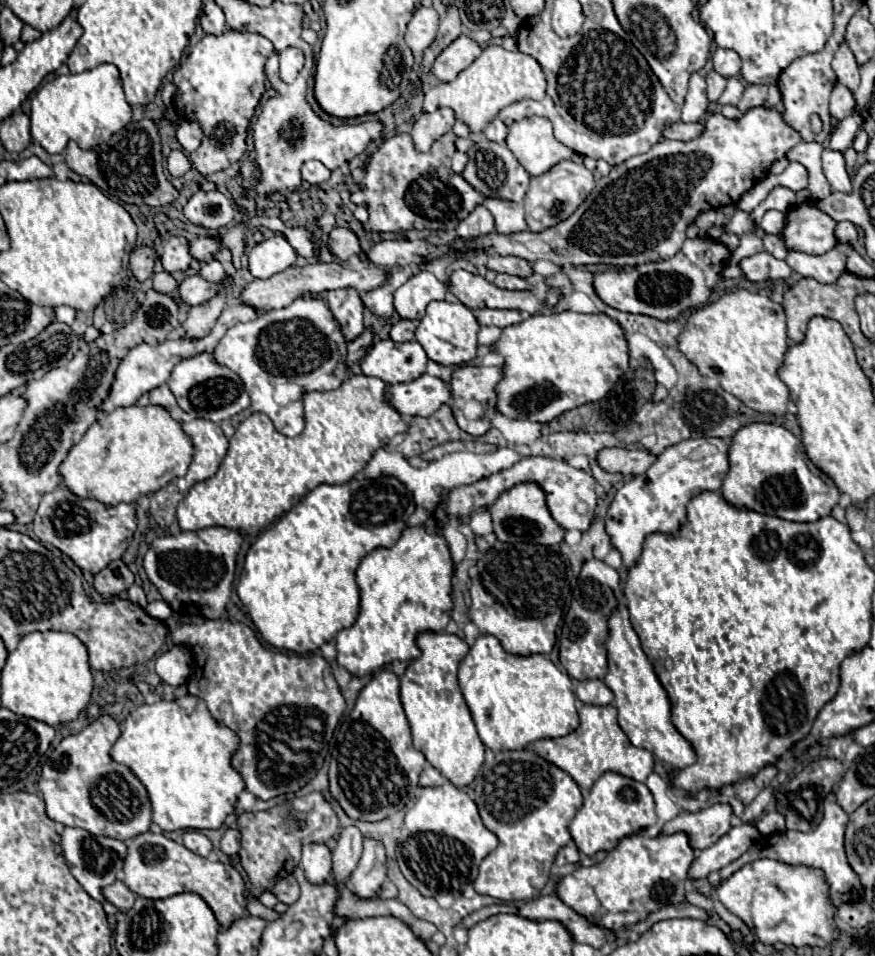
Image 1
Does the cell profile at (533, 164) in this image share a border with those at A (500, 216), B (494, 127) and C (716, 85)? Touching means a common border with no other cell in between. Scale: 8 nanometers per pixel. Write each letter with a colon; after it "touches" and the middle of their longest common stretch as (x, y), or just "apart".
A: apart
B: touches (506, 135)
C: apart

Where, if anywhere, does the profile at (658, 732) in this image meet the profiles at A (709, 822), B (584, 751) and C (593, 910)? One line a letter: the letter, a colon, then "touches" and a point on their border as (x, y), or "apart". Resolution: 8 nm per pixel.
A: apart
B: touches (628, 737)
C: apart

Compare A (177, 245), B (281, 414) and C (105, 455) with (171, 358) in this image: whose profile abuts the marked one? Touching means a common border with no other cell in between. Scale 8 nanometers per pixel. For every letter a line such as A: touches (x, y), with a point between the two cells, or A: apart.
A: apart
B: touches (232, 326)
C: touches (118, 407)

